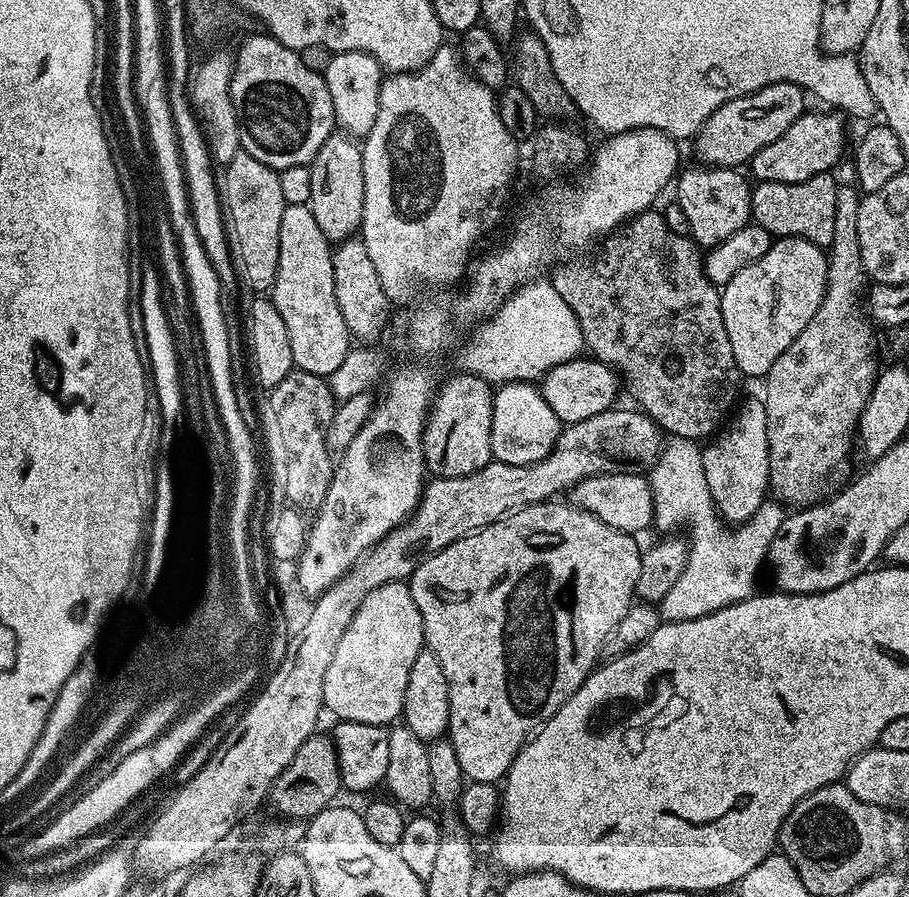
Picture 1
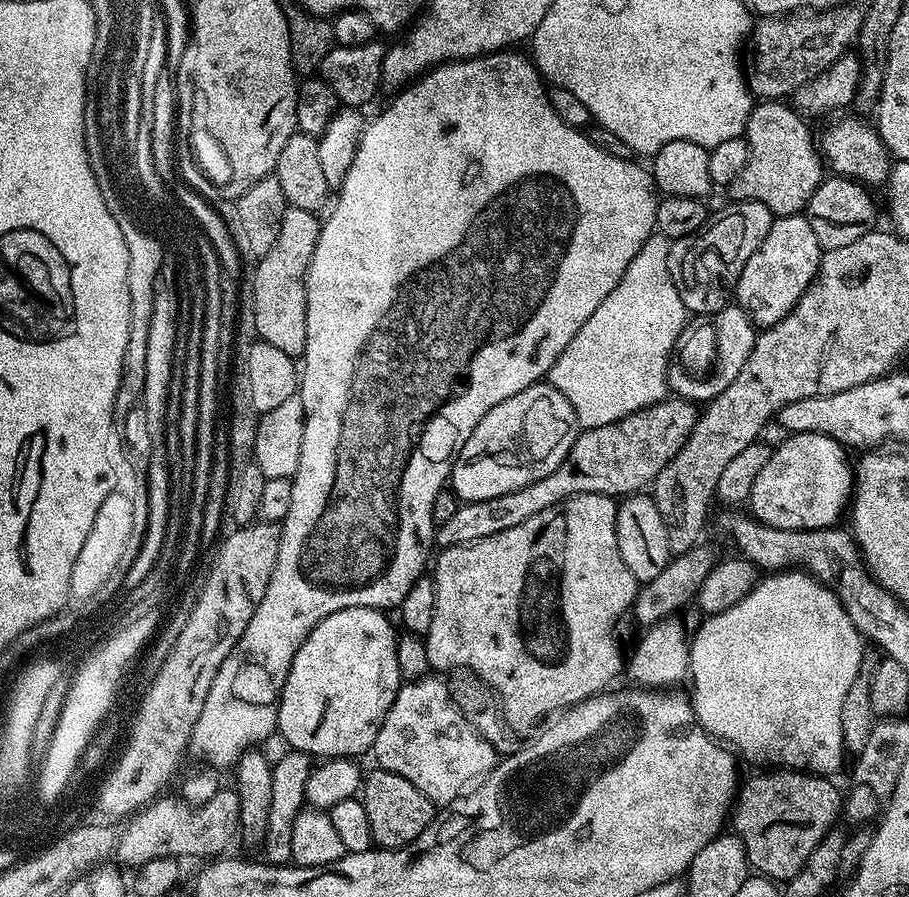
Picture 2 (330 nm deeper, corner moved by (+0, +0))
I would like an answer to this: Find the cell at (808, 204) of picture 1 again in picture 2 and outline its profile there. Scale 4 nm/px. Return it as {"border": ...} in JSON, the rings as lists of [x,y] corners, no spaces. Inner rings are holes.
{"border":[[[766,100],[757,103],[744,127],[743,137],[748,141],[746,166],[742,166],[742,170],[732,180],[732,183],[727,185],[726,192],[732,195],[729,197],[733,201],[762,202],[762,206],[772,211],[773,217],[801,215],[807,209],[814,190],[826,176],[826,165],[820,155],[817,141],[814,139],[814,132],[812,136],[807,123],[809,124],[809,121],[801,113],[780,100]]]}

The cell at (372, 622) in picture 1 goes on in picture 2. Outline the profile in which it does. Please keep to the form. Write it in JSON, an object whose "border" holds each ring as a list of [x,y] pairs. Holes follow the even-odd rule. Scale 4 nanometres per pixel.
{"border":[[[358,606],[357,608],[347,608],[346,610],[338,610],[334,614],[330,614],[326,618],[322,618],[318,622],[318,626],[314,626],[314,630],[310,630],[310,634],[302,642],[302,646],[294,654],[294,662],[290,666],[290,674],[284,683],[284,689],[280,691],[280,699],[276,709],[276,727],[279,735],[284,735],[284,740],[288,743],[289,749],[306,752],[313,758],[331,758],[334,756],[346,756],[349,758],[360,758],[360,755],[371,749],[372,743],[376,741],[378,730],[382,726],[382,722],[386,718],[386,714],[390,710],[390,706],[394,702],[394,698],[398,694],[402,679],[398,668],[398,650],[396,643],[398,639],[397,625],[388,621],[389,613],[378,608],[367,608],[366,606]]]}

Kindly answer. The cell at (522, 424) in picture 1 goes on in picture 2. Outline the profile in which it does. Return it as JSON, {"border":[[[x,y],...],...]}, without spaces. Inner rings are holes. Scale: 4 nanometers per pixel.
{"border":[[[547,382],[530,386],[522,390],[522,394],[514,394],[514,398],[506,398],[506,402],[498,402],[498,406],[494,406],[478,426],[474,426],[474,434],[466,438],[466,446],[462,446],[452,464],[451,491],[455,492],[457,501],[482,502],[486,498],[510,494],[510,490],[522,490],[522,486],[546,478],[550,470],[558,470],[562,458],[570,454],[570,446],[574,446],[577,435],[576,415],[570,402],[566,402],[566,398]]]}

